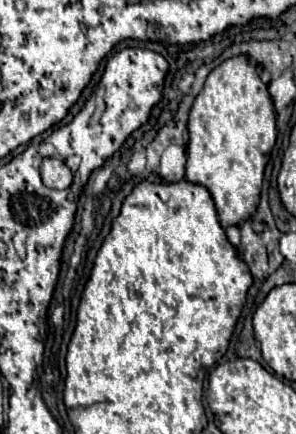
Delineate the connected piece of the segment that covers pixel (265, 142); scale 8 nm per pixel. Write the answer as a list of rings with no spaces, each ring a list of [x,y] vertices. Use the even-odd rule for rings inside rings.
[[[234,55],[214,67],[204,83],[204,89],[194,99],[190,119],[188,119],[188,163],[186,179],[208,187],[222,227],[238,225],[248,219],[260,201],[260,187],[264,177],[264,167],[270,157],[270,149],[276,143],[276,113],[274,103],[268,93],[268,85],[262,83],[256,65],[248,55]]]

